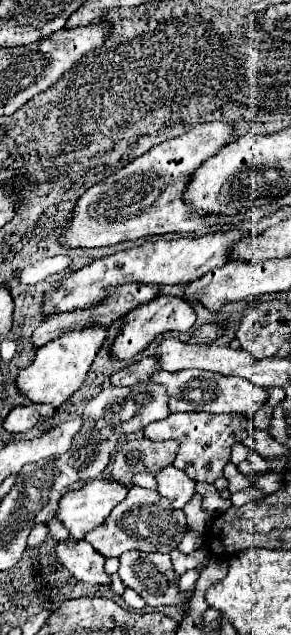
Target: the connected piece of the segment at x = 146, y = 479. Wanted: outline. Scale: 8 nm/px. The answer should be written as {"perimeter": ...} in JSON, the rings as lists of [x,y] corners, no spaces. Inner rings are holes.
{"perimeter":[[[140,472],[135,474],[132,478],[132,482],[135,485],[139,485],[150,490],[157,490],[157,483],[151,473]]]}

